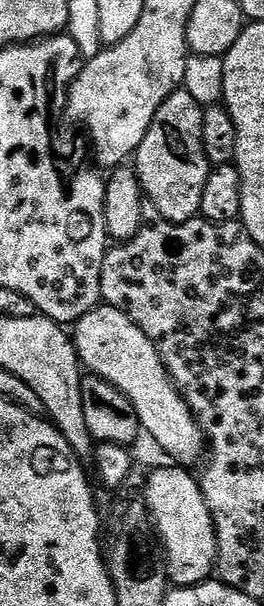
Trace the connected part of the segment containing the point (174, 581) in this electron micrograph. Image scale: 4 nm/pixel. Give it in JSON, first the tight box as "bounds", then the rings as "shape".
{"bounds":[145,464,219,587],"shape":[[[166,464],[152,473],[148,472],[145,477],[149,521],[153,529],[155,525],[159,541],[163,544],[162,560],[165,562],[168,582],[175,587],[199,585],[216,572],[219,560],[213,515],[209,515],[198,476],[190,468]]]}

